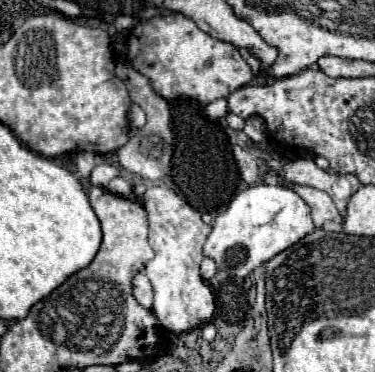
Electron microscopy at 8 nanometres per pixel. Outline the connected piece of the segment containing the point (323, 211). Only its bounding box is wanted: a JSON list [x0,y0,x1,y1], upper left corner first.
[288,185,342,227]

